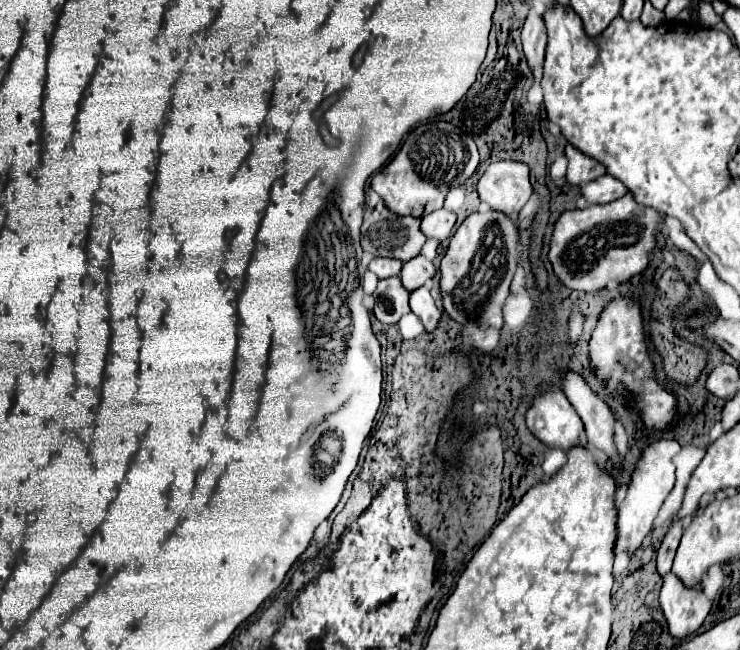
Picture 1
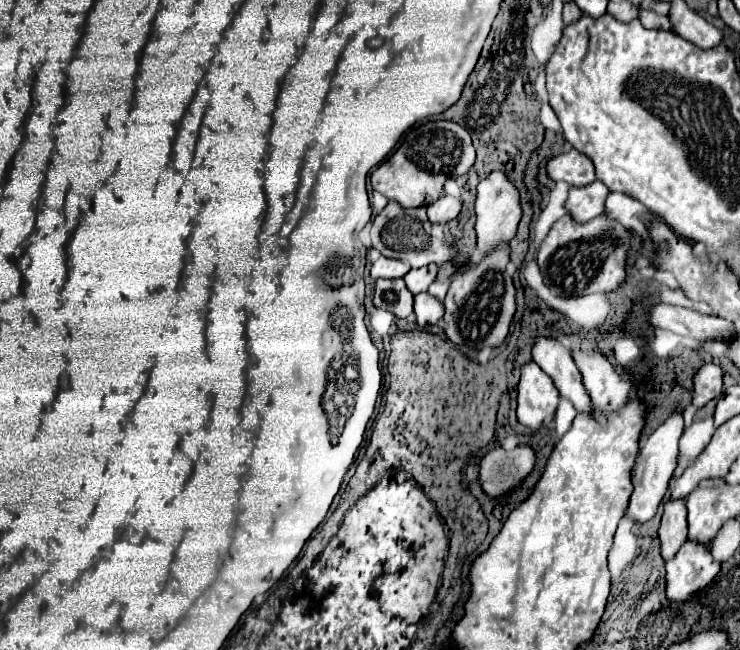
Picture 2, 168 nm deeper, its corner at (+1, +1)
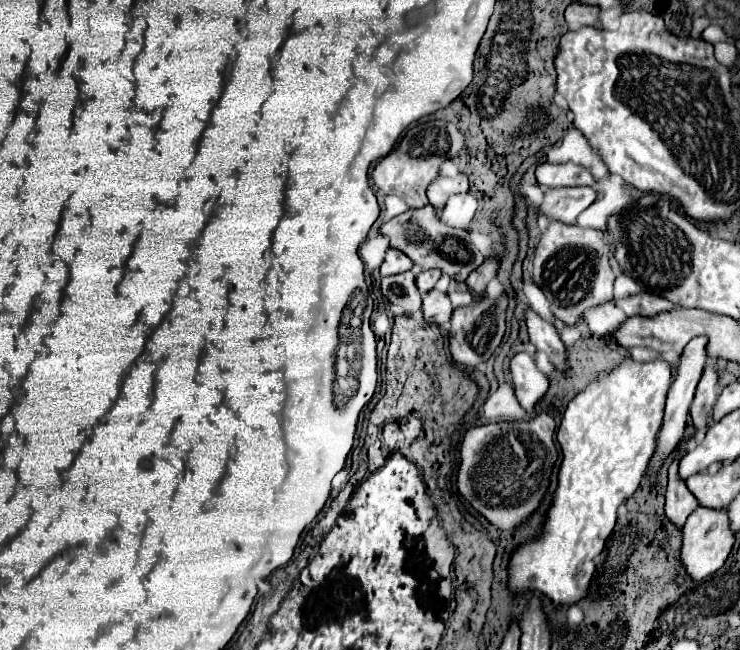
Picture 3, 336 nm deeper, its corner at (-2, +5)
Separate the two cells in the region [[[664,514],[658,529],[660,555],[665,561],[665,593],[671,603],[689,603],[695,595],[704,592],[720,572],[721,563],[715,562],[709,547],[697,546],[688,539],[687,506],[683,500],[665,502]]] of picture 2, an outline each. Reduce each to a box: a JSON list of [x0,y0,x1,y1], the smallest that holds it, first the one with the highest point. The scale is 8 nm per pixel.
[[657,499,689,561],[665,540,721,603]]

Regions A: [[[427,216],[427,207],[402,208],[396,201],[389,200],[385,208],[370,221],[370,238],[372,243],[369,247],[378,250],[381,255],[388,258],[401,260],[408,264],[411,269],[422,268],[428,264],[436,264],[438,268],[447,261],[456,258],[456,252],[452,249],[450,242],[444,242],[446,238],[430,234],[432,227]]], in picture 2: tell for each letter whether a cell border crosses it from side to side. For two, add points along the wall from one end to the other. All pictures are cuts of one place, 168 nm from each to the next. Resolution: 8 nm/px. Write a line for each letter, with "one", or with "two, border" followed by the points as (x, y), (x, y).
A: one

